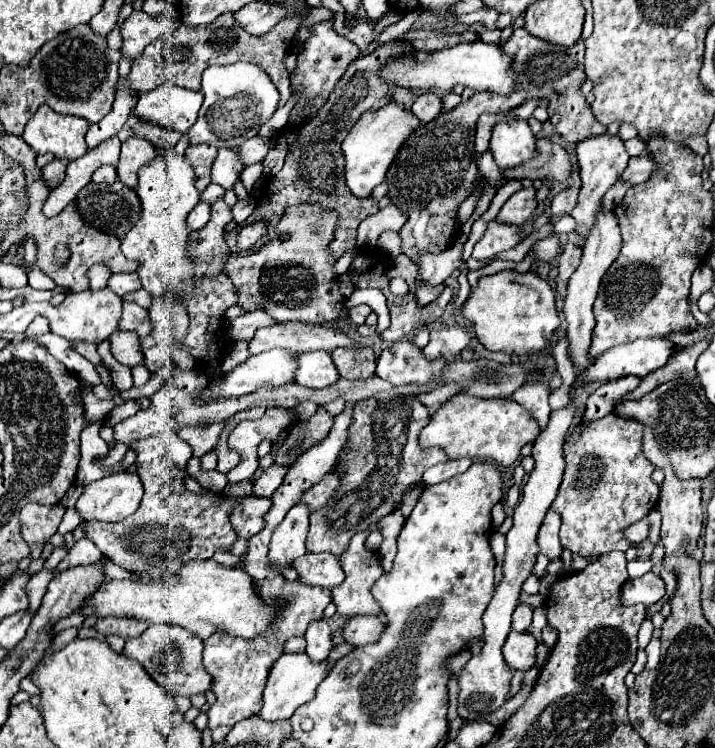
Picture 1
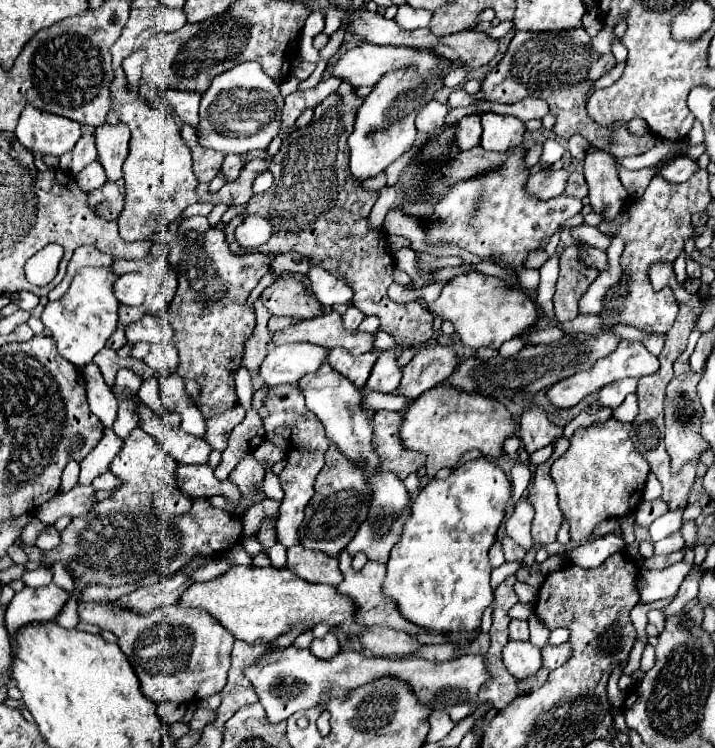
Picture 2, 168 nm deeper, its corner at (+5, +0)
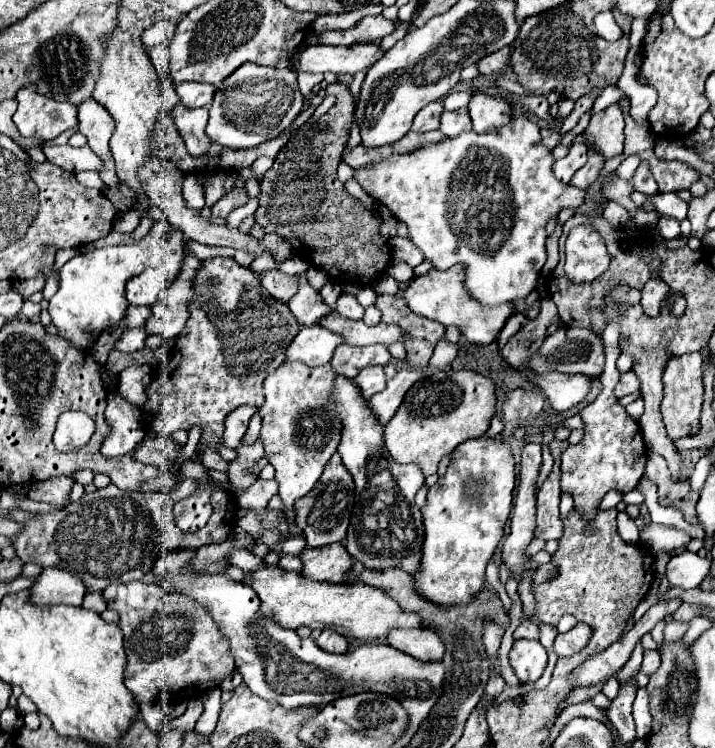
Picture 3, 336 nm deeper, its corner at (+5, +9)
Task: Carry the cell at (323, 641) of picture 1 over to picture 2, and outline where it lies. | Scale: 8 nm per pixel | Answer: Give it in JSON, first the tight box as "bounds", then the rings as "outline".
{"bounds":[310,633,340,659],"outline":[[[326,633],[322,639],[314,639],[310,643],[310,651],[318,657],[318,659],[330,659],[334,657],[340,647],[338,647],[338,639],[334,637],[334,633]]]}

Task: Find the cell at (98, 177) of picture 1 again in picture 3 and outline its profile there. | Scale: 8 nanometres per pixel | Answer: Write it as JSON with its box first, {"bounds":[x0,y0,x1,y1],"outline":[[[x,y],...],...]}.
{"bounds":[76,172,104,190],"outline":[[[80,172],[80,174],[76,174],[76,178],[82,186],[88,186],[88,188],[98,188],[100,190],[104,186],[102,180],[100,180],[100,174],[96,174],[96,172]]]}

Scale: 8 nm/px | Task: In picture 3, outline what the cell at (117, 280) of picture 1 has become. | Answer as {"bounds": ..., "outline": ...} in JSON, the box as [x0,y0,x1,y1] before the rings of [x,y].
{"bounds":[126,270,166,306],"outline":[[[146,270],[126,284],[126,298],[132,306],[154,306],[164,292],[166,282],[154,270]]]}

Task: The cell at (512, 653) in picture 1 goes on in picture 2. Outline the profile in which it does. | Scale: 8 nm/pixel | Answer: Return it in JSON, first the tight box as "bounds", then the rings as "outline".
{"bounds":[502,641,542,679],"outline":[[[508,641],[502,649],[502,659],[506,669],[518,679],[532,677],[542,667],[540,649],[530,641]]]}

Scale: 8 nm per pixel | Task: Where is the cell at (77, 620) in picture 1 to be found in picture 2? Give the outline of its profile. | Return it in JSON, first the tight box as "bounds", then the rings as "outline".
{"bounds":[78,603,234,703],"outline":[[[80,603],[78,617],[84,623],[102,619],[100,627],[118,635],[118,645],[136,671],[142,693],[156,701],[192,703],[220,693],[226,685],[230,651],[234,637],[202,609],[180,609],[178,605],[160,607],[150,615],[134,615],[108,603]]]}

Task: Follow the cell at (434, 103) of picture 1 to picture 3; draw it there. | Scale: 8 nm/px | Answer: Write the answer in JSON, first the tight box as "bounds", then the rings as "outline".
{"bounds":[412,102,442,132],"outline":[[[434,102],[430,106],[424,106],[416,118],[414,118],[414,124],[412,124],[412,130],[414,132],[430,132],[434,128],[440,126],[440,114],[442,114],[442,102]]]}

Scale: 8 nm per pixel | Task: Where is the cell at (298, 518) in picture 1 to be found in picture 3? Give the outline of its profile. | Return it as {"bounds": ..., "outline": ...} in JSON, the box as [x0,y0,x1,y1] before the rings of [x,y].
{"bounds":[260,362,342,508],"outline":[[[284,362],[272,376],[264,380],[264,392],[266,392],[266,402],[260,408],[262,416],[262,430],[260,430],[260,440],[266,450],[268,462],[276,468],[276,482],[280,484],[280,498],[282,502],[290,508],[298,498],[308,494],[314,484],[318,482],[326,462],[332,458],[332,454],[338,450],[338,442],[342,438],[342,422],[336,414],[336,408],[332,404],[332,392],[334,392],[334,376],[336,372],[332,370],[330,364],[310,368],[302,362]]]}

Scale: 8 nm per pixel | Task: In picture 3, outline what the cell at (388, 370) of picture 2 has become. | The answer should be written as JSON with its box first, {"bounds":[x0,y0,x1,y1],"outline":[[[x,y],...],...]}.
{"bounds":[352,366,386,400],"outline":[[[382,366],[364,368],[364,370],[360,370],[360,372],[358,372],[358,376],[356,376],[352,382],[358,386],[358,390],[360,390],[362,398],[366,398],[366,400],[368,400],[372,394],[382,392],[382,390],[386,388],[384,368],[382,368]]]}

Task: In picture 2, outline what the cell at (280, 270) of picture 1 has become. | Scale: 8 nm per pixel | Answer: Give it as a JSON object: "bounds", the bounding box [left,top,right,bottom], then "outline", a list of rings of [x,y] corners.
{"bounds":[260,271,322,319],"outline":[[[290,271],[274,273],[278,279],[268,285],[260,301],[272,315],[292,317],[292,319],[312,319],[322,315],[322,305],[314,295],[308,293],[306,285],[290,275]]]}

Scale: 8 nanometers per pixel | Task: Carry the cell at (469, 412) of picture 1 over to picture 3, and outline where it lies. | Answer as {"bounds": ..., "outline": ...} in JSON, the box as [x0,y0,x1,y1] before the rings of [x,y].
{"bounds":[384,370,496,476],"outline":[[[438,370],[418,380],[404,396],[394,418],[384,426],[384,444],[400,464],[418,464],[424,476],[436,474],[442,456],[470,438],[480,438],[496,410],[494,384],[490,378],[470,370]]]}

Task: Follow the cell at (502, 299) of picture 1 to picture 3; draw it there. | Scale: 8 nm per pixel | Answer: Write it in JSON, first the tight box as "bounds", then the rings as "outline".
{"bounds":[404,264,514,346],"outline":[[[460,264],[452,266],[446,272],[440,270],[430,270],[424,276],[416,276],[410,286],[404,290],[404,300],[410,306],[414,314],[438,320],[444,326],[456,326],[460,332],[464,332],[466,340],[472,344],[486,346],[494,342],[498,332],[502,330],[504,322],[510,318],[514,312],[512,304],[502,304],[502,306],[482,306],[480,302],[472,300],[464,288],[464,268]]]}

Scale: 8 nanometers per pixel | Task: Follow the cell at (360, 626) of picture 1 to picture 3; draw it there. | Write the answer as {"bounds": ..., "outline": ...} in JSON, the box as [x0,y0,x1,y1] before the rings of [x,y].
{"bounds":[388,628,444,660],"outline":[[[404,628],[388,634],[388,644],[414,656],[416,660],[442,660],[444,646],[440,636],[430,628]]]}

